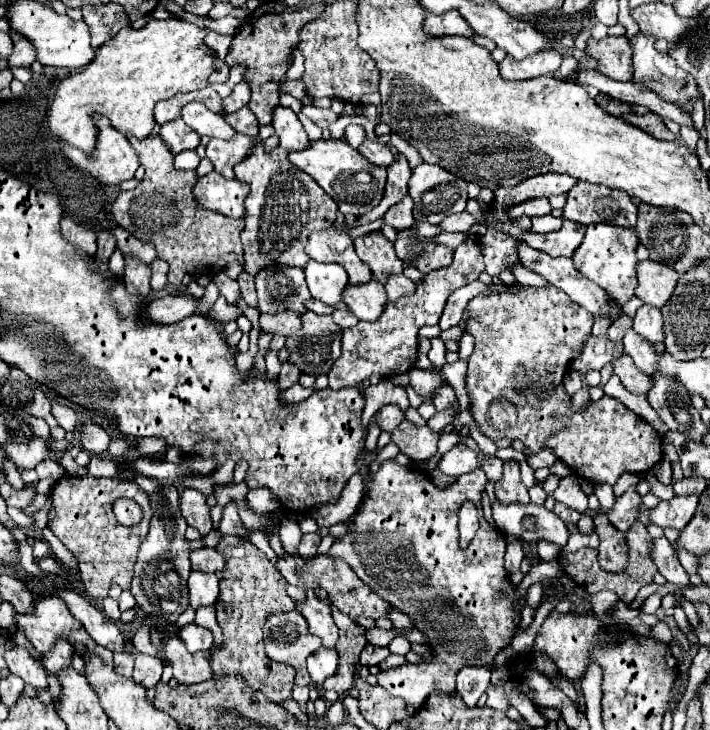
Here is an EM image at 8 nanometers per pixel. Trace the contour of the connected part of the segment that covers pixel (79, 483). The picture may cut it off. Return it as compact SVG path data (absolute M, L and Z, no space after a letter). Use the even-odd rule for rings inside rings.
M63 476L53 488L53 510L49 512L49 526L53 534L71 550L77 560L81 582L89 596L107 598L109 586L115 582L123 590L129 590L133 578L133 566L137 562L139 546L149 532L151 506L149 494L135 482L119 482L115 478L93 476ZM115 498L133 498L143 508L143 520L135 528L117 524L111 504Z

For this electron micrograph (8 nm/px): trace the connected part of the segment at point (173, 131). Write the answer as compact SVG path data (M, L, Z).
M173 120L161 126L159 136L163 136L163 142L171 148L173 154L179 154L183 150L195 150L199 146L199 134L191 132L183 120Z

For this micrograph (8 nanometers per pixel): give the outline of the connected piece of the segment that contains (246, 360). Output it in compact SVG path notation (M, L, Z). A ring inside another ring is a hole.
M251 340L251 346L245 354L239 354L237 356L237 370L243 372L243 370L251 370L253 368L253 358L257 356L259 352L259 346L257 346L257 340Z

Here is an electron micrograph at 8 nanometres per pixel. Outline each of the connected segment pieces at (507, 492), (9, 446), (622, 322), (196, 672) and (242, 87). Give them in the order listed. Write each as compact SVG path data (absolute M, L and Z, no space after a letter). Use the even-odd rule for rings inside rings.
M515 460L505 462L503 478L495 484L495 494L501 504L513 504L513 502L527 504L529 502L527 488L519 476L519 464Z
M33 438L25 444L5 442L1 446L7 452L7 456L15 462L15 466L19 466L19 468L35 468L41 460L51 456L49 440L43 440L43 438Z
M621 314L621 318L619 318L619 320L615 320L615 322L609 326L607 338L609 338L611 342L621 342L621 340L623 340L623 336L625 336L625 330L627 330L631 324L633 324L633 322L631 322L631 318L629 318L629 316L625 316L625 314Z
M179 638L163 640L163 658L173 668L173 676L179 684L205 682L213 676L209 666L209 650L189 654Z
M243 80L243 82L239 82L239 84L233 88L231 96L223 100L223 114L231 114L231 112L235 112L235 110L243 108L243 106L249 102L249 96L251 96L249 84L247 84L245 80Z

